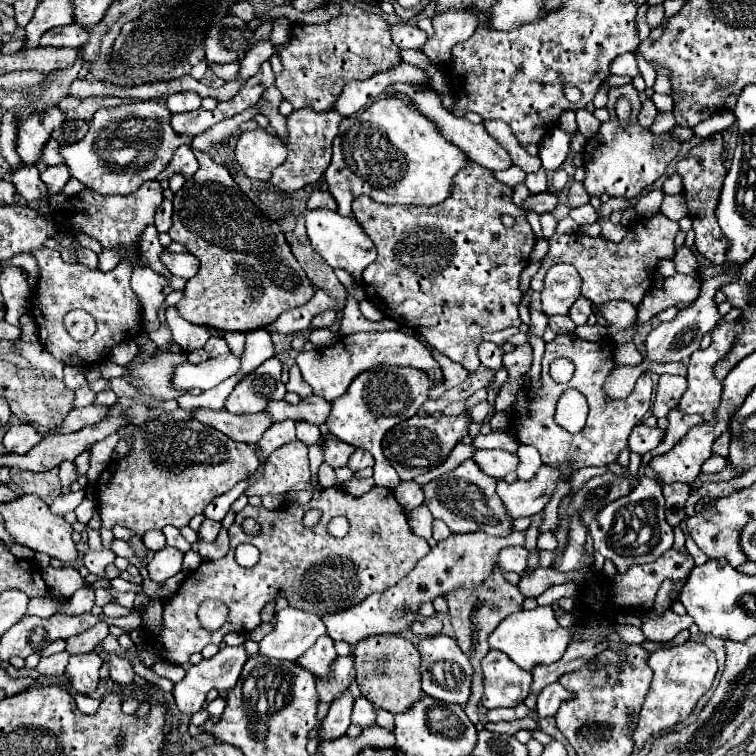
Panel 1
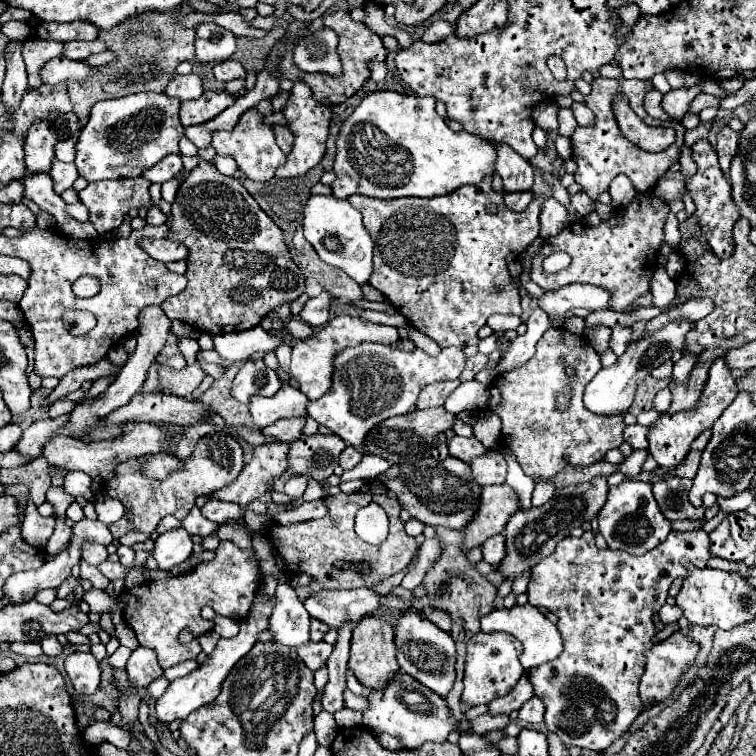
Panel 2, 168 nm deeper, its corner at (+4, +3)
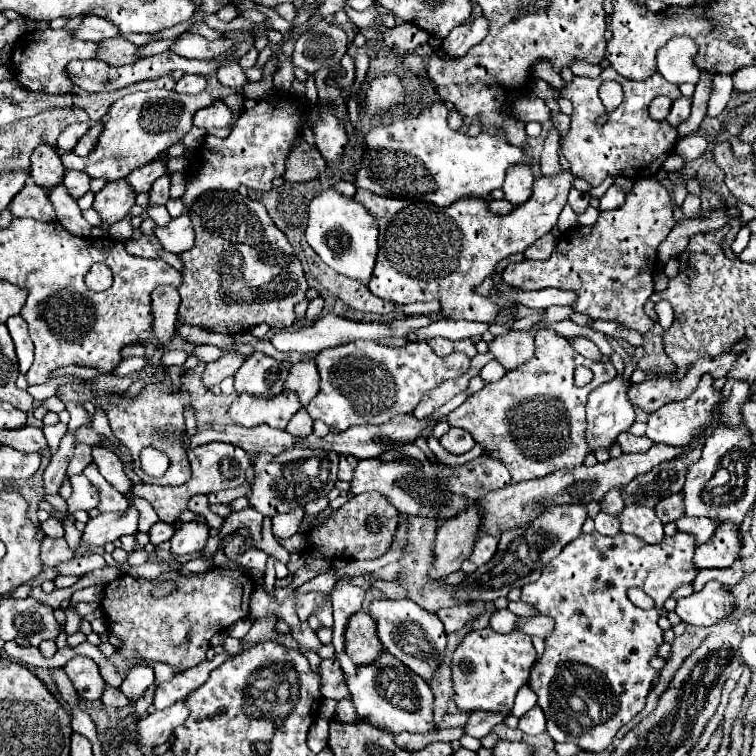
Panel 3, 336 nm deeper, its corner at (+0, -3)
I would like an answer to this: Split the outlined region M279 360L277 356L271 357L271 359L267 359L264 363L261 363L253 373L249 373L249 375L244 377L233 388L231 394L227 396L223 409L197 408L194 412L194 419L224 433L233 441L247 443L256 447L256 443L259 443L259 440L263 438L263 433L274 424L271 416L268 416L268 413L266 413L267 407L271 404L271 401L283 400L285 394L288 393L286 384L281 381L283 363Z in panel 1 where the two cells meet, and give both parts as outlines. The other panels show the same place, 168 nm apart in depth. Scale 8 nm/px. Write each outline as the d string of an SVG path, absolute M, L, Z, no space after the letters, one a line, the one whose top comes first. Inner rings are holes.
M271 357L241 380L225 400L224 408L234 414L266 411L271 401L281 401L288 393L281 381L283 363Z
M197 408L194 419L224 433L233 441L247 443L254 447L263 438L263 433L274 424L266 411L255 414L234 414L225 408L220 410Z

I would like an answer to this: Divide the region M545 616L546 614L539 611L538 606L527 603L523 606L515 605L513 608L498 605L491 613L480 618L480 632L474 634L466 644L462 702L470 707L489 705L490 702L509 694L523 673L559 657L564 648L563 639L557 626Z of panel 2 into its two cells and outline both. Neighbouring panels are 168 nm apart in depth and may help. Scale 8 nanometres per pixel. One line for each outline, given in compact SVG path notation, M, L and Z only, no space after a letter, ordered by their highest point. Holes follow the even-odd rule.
M531 603L523 606L515 605L513 608L505 608L498 605L491 610L491 613L480 618L480 631L488 633L500 631L500 633L511 634L511 637L519 640L520 645L523 645L519 660L525 671L529 671L529 669L534 669L536 666L558 658L564 648L563 639L557 626L545 616L546 614L539 611L538 606L531 605Z
M480 631L474 634L466 644L462 702L469 704L470 707L489 705L490 702L509 694L523 673L526 673L519 660L522 650L523 645L520 645L515 637L511 637L511 634L500 631L494 633Z

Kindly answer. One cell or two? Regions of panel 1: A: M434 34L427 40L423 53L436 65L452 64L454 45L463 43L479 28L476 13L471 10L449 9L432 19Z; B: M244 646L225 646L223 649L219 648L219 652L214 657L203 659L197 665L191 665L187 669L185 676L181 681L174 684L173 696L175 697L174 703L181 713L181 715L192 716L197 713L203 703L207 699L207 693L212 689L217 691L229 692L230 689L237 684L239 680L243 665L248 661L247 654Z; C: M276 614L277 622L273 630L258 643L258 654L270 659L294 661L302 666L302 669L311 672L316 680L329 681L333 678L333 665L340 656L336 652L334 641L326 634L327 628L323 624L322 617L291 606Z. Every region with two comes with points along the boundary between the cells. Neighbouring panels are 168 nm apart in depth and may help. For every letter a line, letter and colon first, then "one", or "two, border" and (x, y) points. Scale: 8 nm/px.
A: one
B: one
C: two, border (326, 634), (322, 634), (296, 661)

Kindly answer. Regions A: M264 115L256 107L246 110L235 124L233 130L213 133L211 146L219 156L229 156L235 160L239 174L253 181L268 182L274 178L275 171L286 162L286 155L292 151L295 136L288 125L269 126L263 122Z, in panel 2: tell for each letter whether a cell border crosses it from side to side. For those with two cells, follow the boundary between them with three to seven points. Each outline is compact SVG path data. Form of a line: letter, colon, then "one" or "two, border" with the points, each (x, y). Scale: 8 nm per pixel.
A: two, border (272, 126), (275, 143), (285, 155)

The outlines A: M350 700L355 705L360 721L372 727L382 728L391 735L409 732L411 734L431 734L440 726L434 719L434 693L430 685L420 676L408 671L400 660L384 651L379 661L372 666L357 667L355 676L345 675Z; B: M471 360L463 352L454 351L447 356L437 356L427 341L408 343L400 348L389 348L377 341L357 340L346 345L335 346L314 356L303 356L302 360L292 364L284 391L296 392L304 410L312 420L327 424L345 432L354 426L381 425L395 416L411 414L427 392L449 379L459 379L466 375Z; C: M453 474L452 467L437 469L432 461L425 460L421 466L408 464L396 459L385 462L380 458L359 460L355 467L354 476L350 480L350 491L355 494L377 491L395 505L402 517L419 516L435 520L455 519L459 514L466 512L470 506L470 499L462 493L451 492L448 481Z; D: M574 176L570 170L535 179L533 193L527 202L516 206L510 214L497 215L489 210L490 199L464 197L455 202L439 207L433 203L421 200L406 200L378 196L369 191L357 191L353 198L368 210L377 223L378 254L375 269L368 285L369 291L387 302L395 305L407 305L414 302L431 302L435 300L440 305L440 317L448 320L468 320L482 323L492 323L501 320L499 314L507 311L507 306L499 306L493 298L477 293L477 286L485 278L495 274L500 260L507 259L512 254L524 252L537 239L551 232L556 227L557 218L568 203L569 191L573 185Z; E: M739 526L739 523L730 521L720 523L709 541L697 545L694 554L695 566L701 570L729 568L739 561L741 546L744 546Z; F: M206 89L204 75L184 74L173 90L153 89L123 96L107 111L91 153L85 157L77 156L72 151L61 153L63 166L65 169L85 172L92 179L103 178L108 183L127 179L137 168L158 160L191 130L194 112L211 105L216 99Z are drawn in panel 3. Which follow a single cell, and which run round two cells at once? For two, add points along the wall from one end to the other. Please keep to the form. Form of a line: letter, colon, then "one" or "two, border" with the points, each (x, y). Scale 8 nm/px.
A: one
B: two, border (313, 356), (320, 377), (319, 388), (317, 394), (304, 406)
C: one
D: one
E: one
F: two, border (173, 91), (183, 94), (197, 94), (200, 91), (205, 91)

